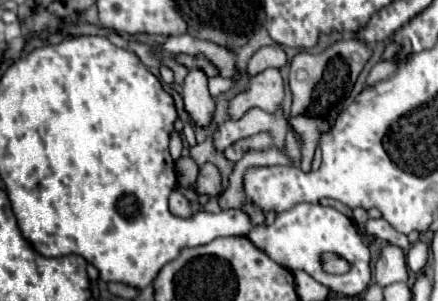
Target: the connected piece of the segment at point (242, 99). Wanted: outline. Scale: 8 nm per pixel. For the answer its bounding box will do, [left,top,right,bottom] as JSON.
[229,68,285,120]

